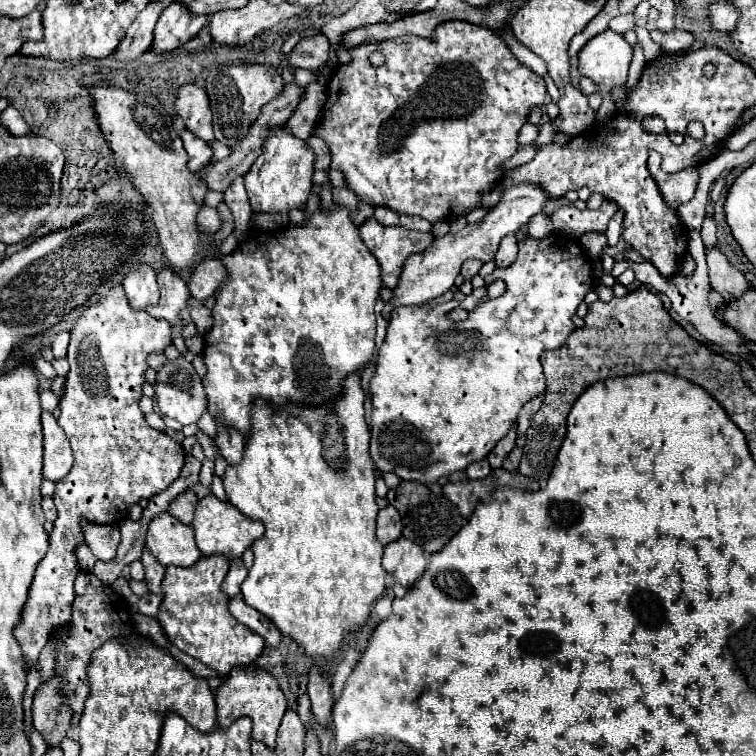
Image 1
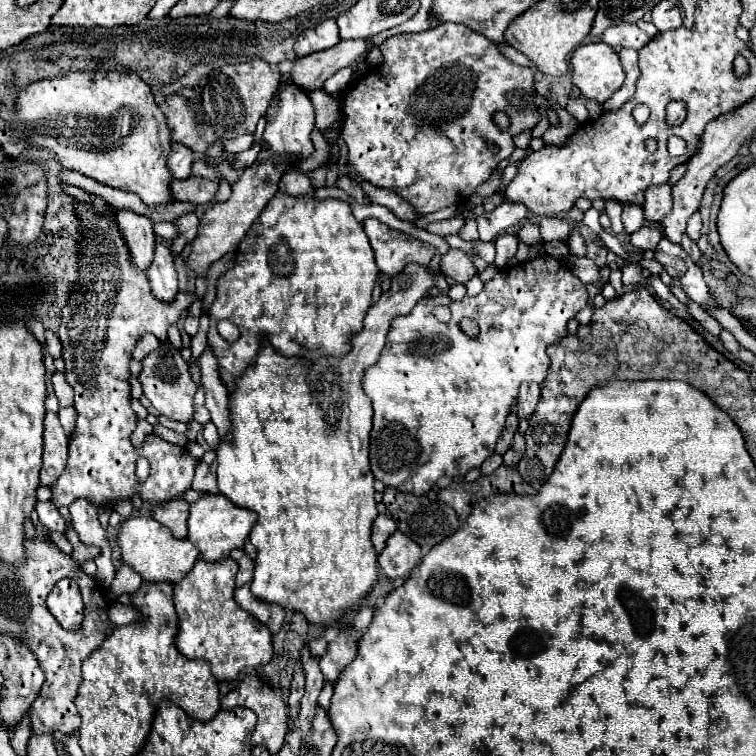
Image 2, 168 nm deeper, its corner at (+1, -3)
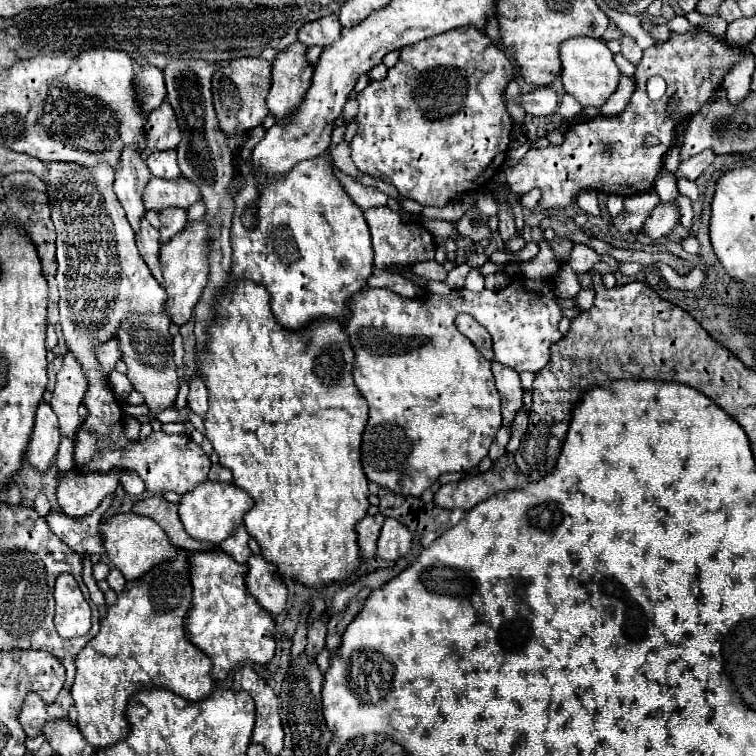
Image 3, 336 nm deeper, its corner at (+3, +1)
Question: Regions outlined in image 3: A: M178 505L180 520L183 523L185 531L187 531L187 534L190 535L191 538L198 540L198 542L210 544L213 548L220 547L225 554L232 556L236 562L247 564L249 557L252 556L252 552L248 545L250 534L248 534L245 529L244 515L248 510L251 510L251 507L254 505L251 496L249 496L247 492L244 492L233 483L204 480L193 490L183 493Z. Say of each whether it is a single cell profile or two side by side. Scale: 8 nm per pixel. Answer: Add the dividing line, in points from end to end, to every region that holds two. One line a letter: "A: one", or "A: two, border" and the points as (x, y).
A: two, border (243, 525), (238, 525), (220, 546)

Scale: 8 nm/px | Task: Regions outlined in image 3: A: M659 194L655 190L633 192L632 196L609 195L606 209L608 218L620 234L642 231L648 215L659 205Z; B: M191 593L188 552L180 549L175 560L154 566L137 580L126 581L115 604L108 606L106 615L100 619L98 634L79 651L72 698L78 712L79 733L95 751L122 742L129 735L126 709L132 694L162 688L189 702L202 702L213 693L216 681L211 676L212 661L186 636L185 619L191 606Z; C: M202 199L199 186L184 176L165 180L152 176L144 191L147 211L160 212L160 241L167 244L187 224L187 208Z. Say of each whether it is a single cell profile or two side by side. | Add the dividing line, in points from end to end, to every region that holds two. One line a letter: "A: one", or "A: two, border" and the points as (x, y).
A: two, border (624, 197), (622, 209), (616, 217), (610, 220)
B: one
C: two, border (186, 209), (178, 206), (169, 206), (159, 211)

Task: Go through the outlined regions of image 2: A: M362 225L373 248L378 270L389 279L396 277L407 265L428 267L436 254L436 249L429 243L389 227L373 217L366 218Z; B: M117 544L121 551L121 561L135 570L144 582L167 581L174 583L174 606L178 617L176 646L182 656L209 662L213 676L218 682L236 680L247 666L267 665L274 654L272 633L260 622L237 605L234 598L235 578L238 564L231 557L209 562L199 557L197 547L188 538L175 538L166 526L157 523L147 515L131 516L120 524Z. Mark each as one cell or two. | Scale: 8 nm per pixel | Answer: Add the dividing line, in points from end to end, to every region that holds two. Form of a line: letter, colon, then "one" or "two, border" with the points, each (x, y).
A: one
B: two, border (198, 556), (185, 575), (174, 583)

